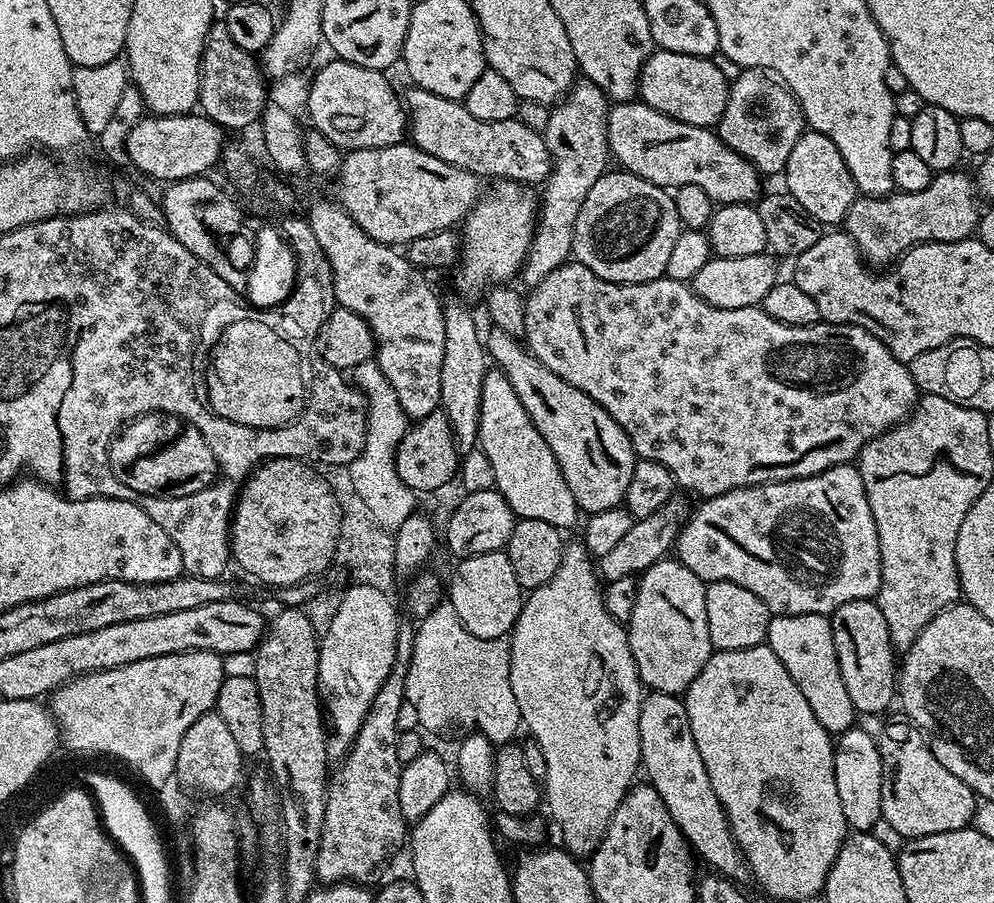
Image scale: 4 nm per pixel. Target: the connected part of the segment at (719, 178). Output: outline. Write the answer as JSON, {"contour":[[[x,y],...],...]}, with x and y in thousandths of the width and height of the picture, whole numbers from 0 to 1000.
{"contour":[[[643,110],[632,111],[628,115],[617,114],[612,121],[612,166],[618,174],[625,187],[629,190],[636,190],[640,195],[650,197],[650,202],[661,204],[663,208],[669,210],[679,210],[686,206],[706,206],[706,210],[710,210],[710,215],[714,215],[714,219],[721,227],[726,226],[757,226],[758,223],[766,216],[765,199],[767,199],[766,192],[761,189],[760,184],[755,181],[746,171],[742,171],[738,166],[734,166],[734,162],[730,162],[730,157],[724,155],[723,150],[715,142],[703,142],[702,140],[694,140],[690,135],[682,135],[678,131],[674,131],[670,126],[666,126],[662,122],[658,122],[654,116],[645,113]]]}

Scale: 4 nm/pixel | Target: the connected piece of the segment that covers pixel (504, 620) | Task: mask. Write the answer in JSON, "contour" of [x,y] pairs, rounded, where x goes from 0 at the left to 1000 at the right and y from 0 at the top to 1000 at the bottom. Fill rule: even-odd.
{"contour":[[[510,610],[469,616],[460,625],[463,626],[455,638],[455,648],[451,647],[449,651],[449,664],[457,671],[457,676],[461,676],[465,693],[486,709],[497,710],[510,705],[519,692],[528,661],[521,640],[517,640]]]}

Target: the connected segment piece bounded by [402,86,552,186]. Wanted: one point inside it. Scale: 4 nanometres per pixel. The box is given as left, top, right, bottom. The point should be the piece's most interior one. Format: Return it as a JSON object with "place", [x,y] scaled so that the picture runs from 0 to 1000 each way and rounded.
{"place":[510,166]}

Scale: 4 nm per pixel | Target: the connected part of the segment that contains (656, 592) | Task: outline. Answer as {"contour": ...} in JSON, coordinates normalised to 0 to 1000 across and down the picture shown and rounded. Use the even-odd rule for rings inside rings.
{"contour":[[[679,618],[662,621],[641,641],[642,661],[630,699],[644,754],[651,763],[687,770],[716,726],[710,651],[709,643]]]}

